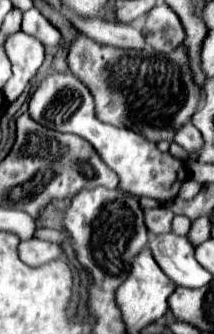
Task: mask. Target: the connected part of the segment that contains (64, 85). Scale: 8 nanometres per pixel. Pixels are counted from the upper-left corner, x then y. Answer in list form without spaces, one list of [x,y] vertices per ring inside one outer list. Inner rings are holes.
[[[50,73],[38,85],[30,99],[30,117],[48,129],[74,133],[90,141],[102,161],[118,175],[120,189],[130,195],[152,197],[162,203],[168,203],[176,197],[180,185],[188,179],[184,163],[174,159],[170,153],[160,153],[154,143],[130,129],[118,129],[102,123],[94,113],[94,99],[90,95],[90,89],[72,73]],[[174,183],[178,183],[178,187]]]

